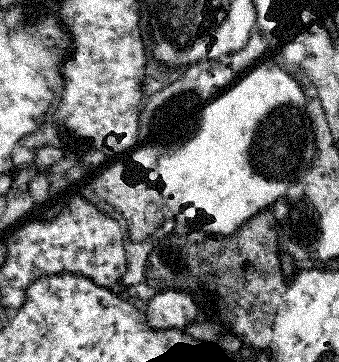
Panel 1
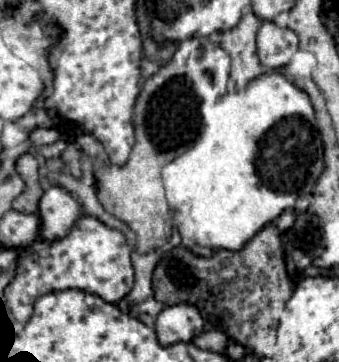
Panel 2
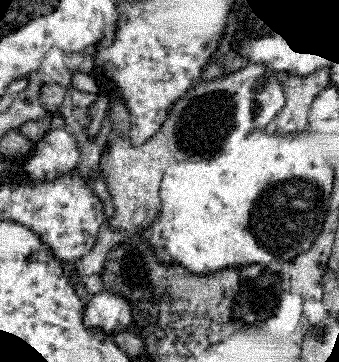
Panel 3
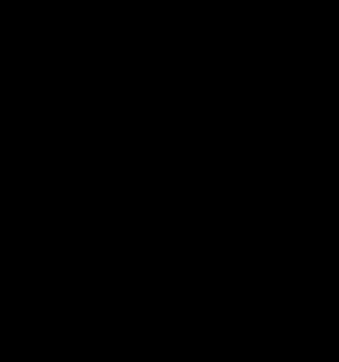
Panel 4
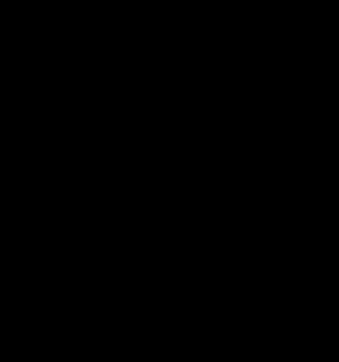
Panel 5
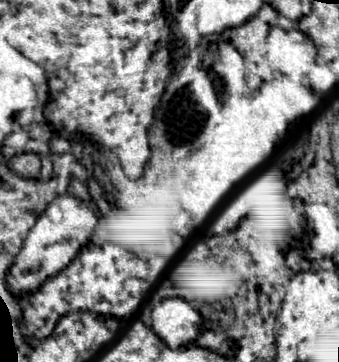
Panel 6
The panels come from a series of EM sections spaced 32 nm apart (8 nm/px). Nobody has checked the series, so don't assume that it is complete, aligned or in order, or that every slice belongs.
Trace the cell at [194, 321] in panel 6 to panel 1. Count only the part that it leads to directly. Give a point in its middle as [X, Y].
[172, 311]

